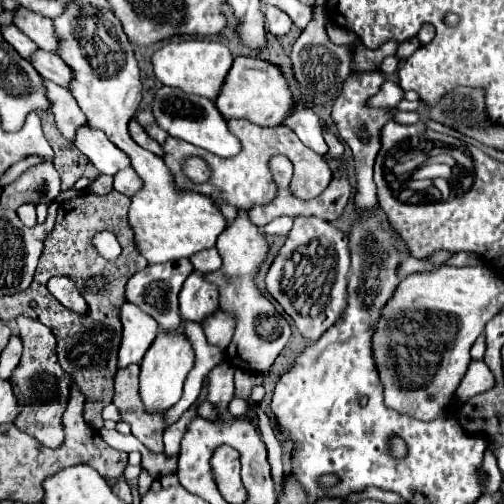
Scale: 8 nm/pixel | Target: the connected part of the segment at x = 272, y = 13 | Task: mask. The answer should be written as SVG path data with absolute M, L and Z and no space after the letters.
M267 7L265 21L267 21L267 29L273 35L277 35L277 37L287 35L289 29L291 29L291 25L293 25L291 17L287 17L287 13L283 13L281 9L275 9L275 7Z

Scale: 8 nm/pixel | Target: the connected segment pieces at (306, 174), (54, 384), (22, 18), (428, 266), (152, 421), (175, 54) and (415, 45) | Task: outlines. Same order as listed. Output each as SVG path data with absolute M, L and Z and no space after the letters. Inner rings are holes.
M233 119L228 121L228 127L231 132L243 141L243 153L231 159L221 159L213 153L207 153L205 149L199 149L187 141L181 141L177 137L167 137L165 141L165 149L167 149L167 157L165 163L171 169L175 181L181 187L187 187L191 191L199 191L203 195L209 195L213 199L227 199L233 207L243 207L243 209L251 209L255 205L267 205L277 197L277 185L273 181L271 169L269 169L269 159L275 155L285 155L291 163L293 163L293 181L291 181L291 193L297 199L309 201L313 197L317 197L319 193L325 191L325 187L331 181L331 165L329 159L325 155L317 155L315 151L311 151L309 147L305 147L301 143L301 139L289 129L289 127L265 128L251 123L251 121L243 119ZM189 157L201 157L205 159L207 167L211 169L211 177L205 183L193 183L187 177L183 177L183 161Z
M17 317L19 325L19 337L23 339L23 357L19 363L19 369L15 369L11 377L11 385L15 385L15 393L19 393L19 399L23 401L23 411L15 419L15 425L35 437L45 447L59 447L65 439L63 433L63 411L69 401L69 387L71 387L71 375L65 373L55 357L55 337L51 329L47 329L43 323L33 321L29 317Z
M17 9L15 11L15 25L29 37L33 39L43 51L51 51L51 53L59 53L59 35L55 33L53 21L29 11L29 9Z
M407 257L407 259L403 259L403 263L401 263L401 267L399 267L399 277L401 279L405 279L405 277L409 277L409 275L413 275L413 273L423 273L423 271L433 271L433 269L437 269L437 265L433 265L431 261L423 261L423 259L415 259L415 257Z
M135 363L119 369L114 379L115 397L113 405L121 409L123 421L131 425L133 435L151 451L163 451L163 431L165 431L165 415L163 413L147 413L139 398L140 366Z
M209 39L171 41L163 49L153 53L153 69L155 69L157 79L163 85L177 87L185 93L207 97L211 101L215 101L219 97L231 65L233 65L233 55L231 55L229 47L225 47L219 41L209 41Z
M417 37L403 41L403 43L399 45L399 49L397 49L397 57L399 57L401 61L409 59L409 57L415 53L415 49L419 49L419 45L421 45L421 43L419 43L419 39L417 39Z

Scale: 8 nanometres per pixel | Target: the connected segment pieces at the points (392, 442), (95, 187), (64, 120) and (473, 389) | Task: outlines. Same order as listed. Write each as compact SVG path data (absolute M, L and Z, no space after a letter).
M396 436L389 440L389 448L391 454L398 459L403 458L407 453L406 443L404 440Z
M100 175L93 183L88 187L88 191L95 195L103 196L113 190L113 177L109 175Z
M47 83L47 97L51 97L51 103L53 103L53 115L55 115L55 123L57 123L57 129L63 133L65 139L69 141L75 141L75 135L77 135L77 129L85 127L87 125L87 119L83 115L83 111L79 109L75 97L71 95L71 91L55 85L55 83Z
M471 361L467 373L463 375L463 379L455 391L455 399L465 401L465 399L485 393L493 387L495 387L495 377L489 371L489 367L485 365L485 361Z

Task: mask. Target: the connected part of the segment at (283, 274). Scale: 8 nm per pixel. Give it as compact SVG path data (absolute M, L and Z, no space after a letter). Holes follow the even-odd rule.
M297 217L291 233L287 235L285 247L279 251L279 255L273 259L273 263L267 271L265 285L267 285L267 291L271 293L271 297L293 319L293 323L297 325L301 335L305 335L307 341L315 341L315 337L319 337L319 333L323 333L323 329L329 329L335 323L335 317L339 317L339 313L343 313L343 305L347 299L347 273L349 273L347 235L343 231L339 231L337 227L333 227L331 223L319 221L317 217ZM311 239L317 239L315 249L303 249L305 245L309 245Z

